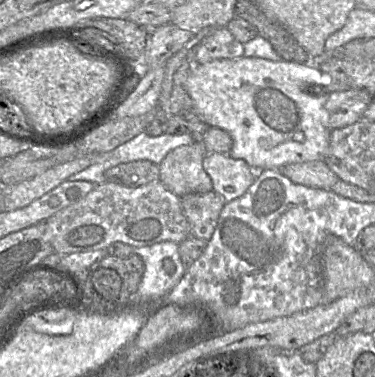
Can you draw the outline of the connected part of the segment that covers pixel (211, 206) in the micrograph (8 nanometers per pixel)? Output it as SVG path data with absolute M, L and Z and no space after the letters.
M213 191L180 197L184 216L190 226L190 236L208 241L217 225L221 210L227 203Z

